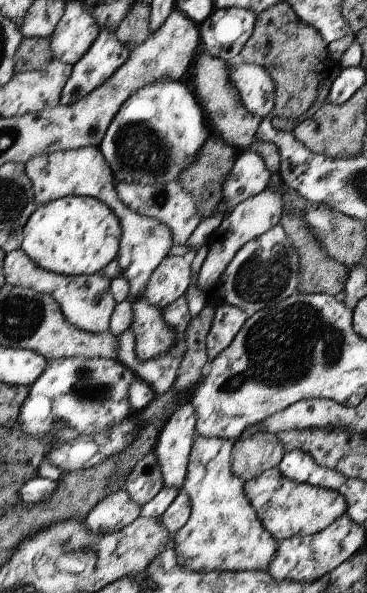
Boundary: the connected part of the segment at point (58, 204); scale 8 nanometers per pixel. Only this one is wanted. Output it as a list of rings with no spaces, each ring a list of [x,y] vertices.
[[[68,195],[48,204],[39,204],[37,212],[30,217],[20,235],[22,237],[20,249],[40,268],[62,275],[91,275],[107,271],[110,262],[116,260],[121,248],[123,228],[112,208],[106,206],[101,199]]]

